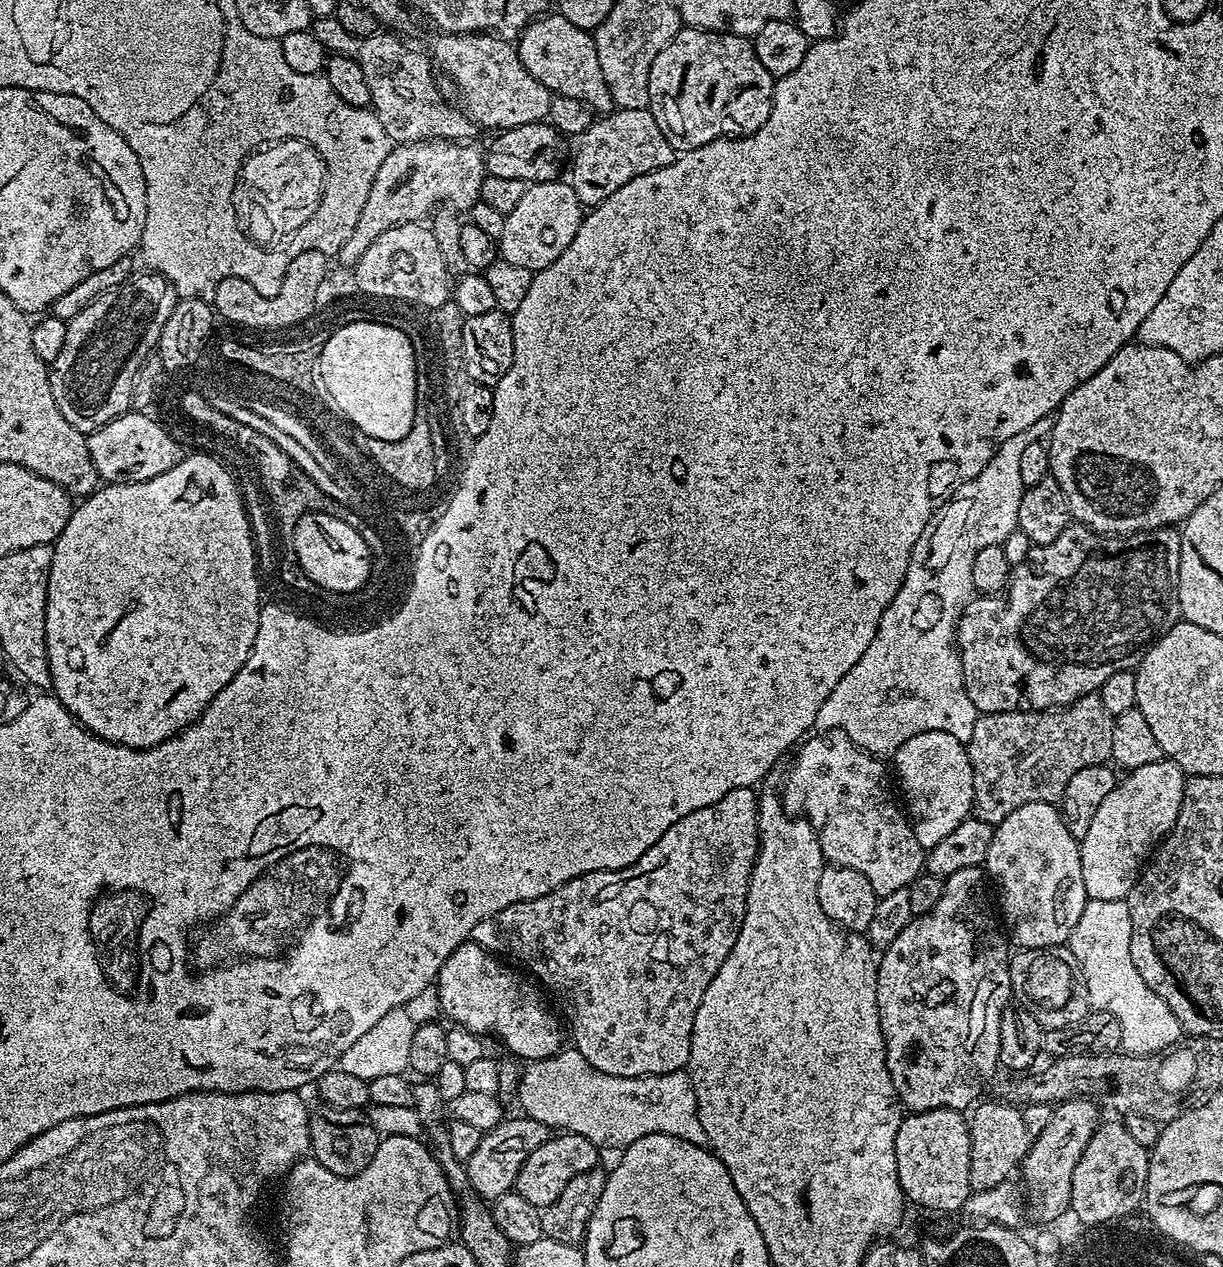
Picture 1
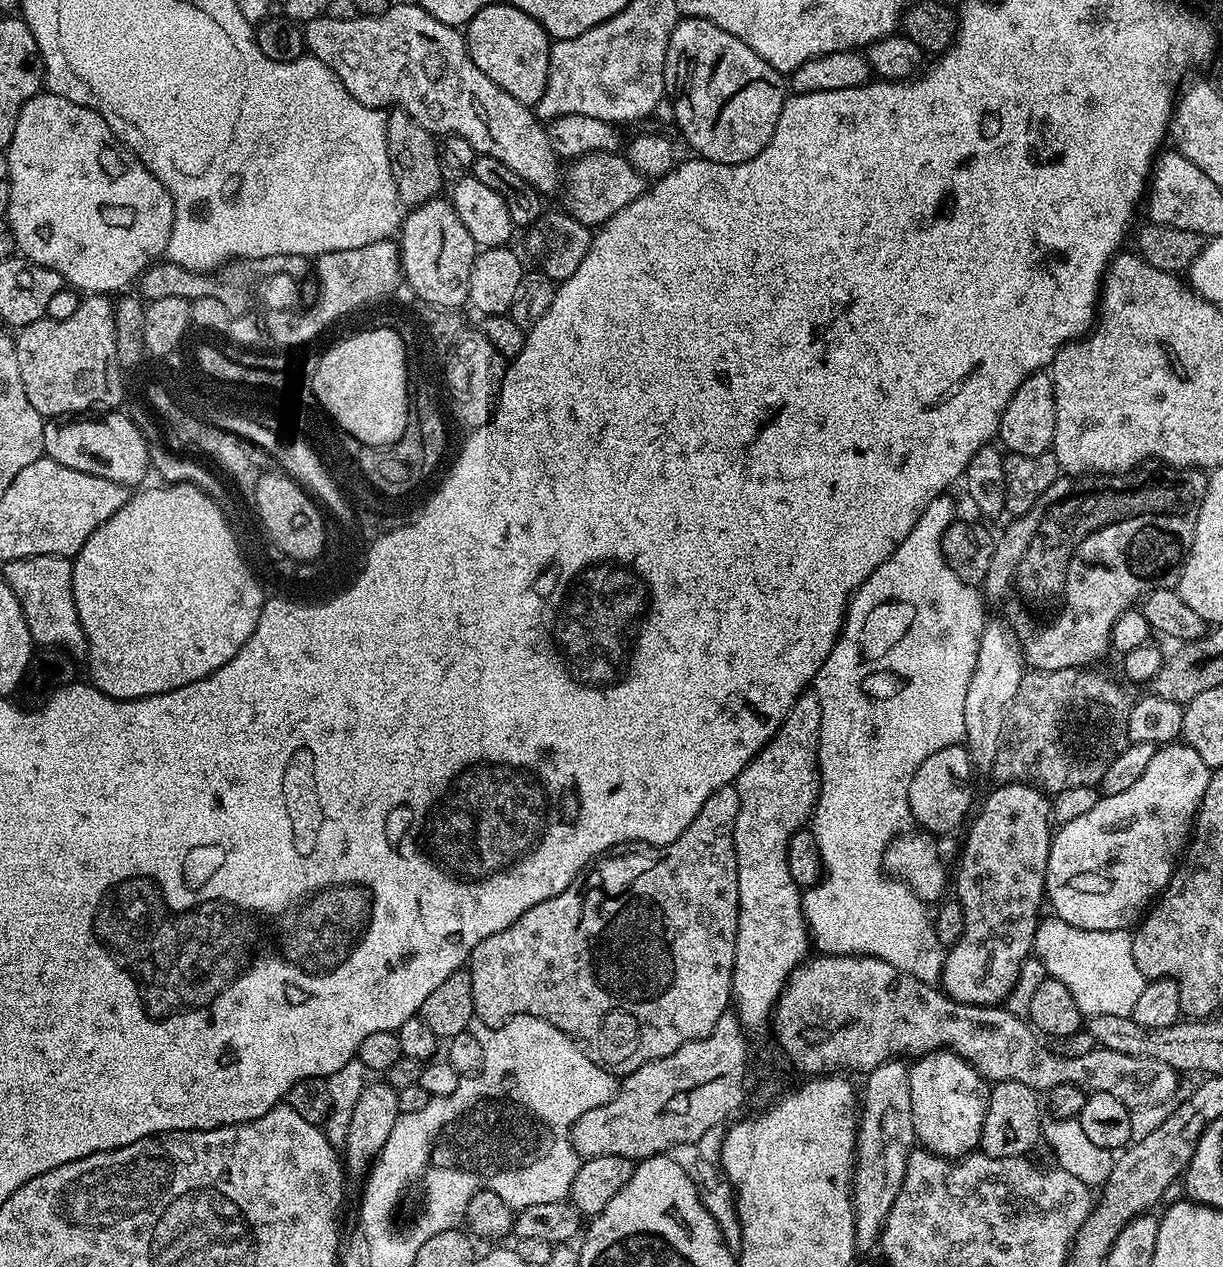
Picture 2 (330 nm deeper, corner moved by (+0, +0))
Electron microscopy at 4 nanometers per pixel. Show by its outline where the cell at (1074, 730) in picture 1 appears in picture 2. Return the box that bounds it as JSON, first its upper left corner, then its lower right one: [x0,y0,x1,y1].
[991,668,1133,794]

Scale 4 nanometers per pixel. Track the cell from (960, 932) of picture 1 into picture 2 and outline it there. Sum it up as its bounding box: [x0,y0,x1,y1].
[939,784,1054,1006]

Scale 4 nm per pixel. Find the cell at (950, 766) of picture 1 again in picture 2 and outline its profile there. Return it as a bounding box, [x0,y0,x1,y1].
[910,743,972,834]

